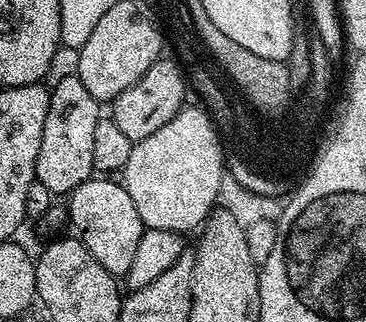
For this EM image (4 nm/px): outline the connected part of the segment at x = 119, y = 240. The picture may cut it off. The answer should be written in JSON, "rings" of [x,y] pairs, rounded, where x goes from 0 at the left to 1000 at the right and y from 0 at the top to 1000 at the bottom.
{"rings":[[[257,547],[216,571],[183,606],[186,699],[202,702],[208,736],[311,857],[336,857],[358,832],[358,807],[369,807],[369,770],[380,770],[385,724],[402,708],[385,689],[380,658],[369,658],[369,634],[358,634],[352,602],[328,562],[298,547]]]}

